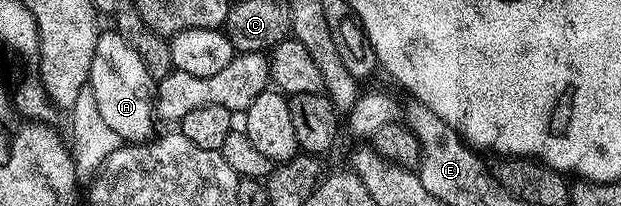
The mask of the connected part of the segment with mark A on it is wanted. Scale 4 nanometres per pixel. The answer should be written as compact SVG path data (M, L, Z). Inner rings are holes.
M109 28L109 31L98 33L95 44L95 56L91 60L89 69L89 80L87 85L91 92L95 92L95 101L99 104L99 112L104 122L114 132L119 132L122 140L129 144L140 144L148 142L154 137L153 122L155 123L155 80L143 68L143 60L139 60L139 52L127 44L127 40L116 29Z

